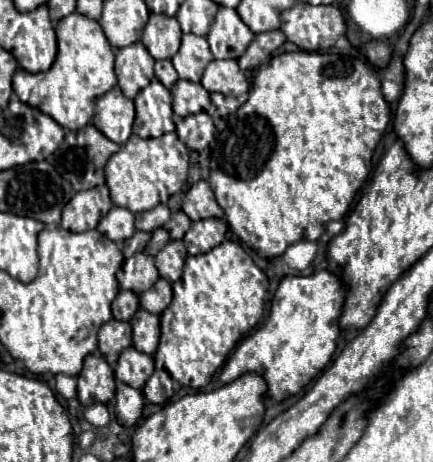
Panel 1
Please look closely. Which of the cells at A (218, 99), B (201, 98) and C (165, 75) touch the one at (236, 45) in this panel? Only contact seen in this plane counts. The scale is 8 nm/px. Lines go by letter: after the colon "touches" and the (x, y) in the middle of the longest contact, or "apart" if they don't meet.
A: apart
B: apart
C: apart

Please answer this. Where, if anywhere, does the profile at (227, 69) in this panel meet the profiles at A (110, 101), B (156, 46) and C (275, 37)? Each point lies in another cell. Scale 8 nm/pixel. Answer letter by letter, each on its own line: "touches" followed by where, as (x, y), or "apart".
A: apart
B: apart
C: touches (240, 67)

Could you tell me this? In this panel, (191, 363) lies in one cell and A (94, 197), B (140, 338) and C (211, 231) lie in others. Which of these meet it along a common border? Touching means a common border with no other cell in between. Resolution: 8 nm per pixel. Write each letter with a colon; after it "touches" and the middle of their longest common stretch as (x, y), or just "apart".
A: apart
B: touches (159, 335)
C: touches (208, 250)

